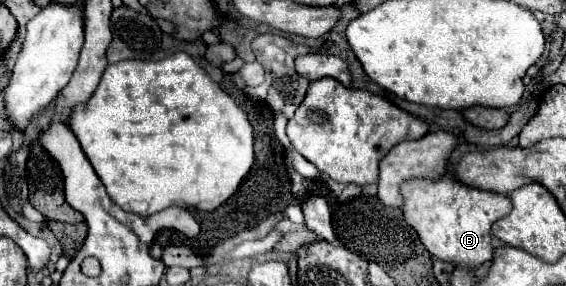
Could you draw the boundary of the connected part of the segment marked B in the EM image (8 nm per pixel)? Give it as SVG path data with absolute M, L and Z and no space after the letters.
M449 173L439 181L405 181L401 185L401 195L405 199L405 221L417 231L421 243L433 257L465 269L477 269L493 259L491 225L511 211L511 199L507 195L471 189L457 183Z

